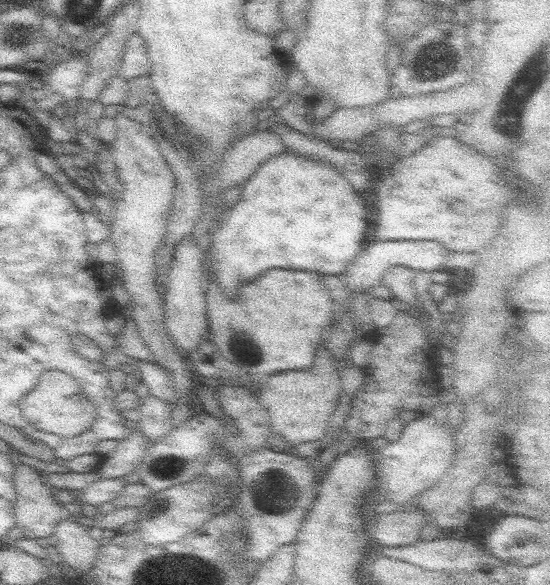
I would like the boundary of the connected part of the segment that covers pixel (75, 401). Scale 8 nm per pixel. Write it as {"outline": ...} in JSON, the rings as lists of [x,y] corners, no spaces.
{"outline":[[[48,370],[42,374],[38,386],[30,390],[22,402],[20,408],[28,420],[40,430],[66,436],[68,438],[79,435],[88,430],[97,417],[95,404],[83,392],[80,383],[66,372],[60,370]]]}

